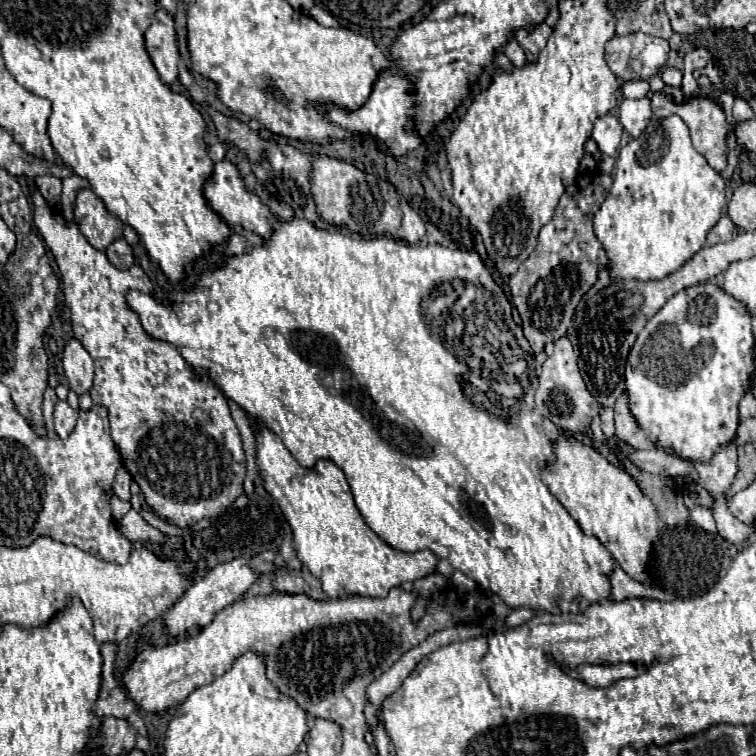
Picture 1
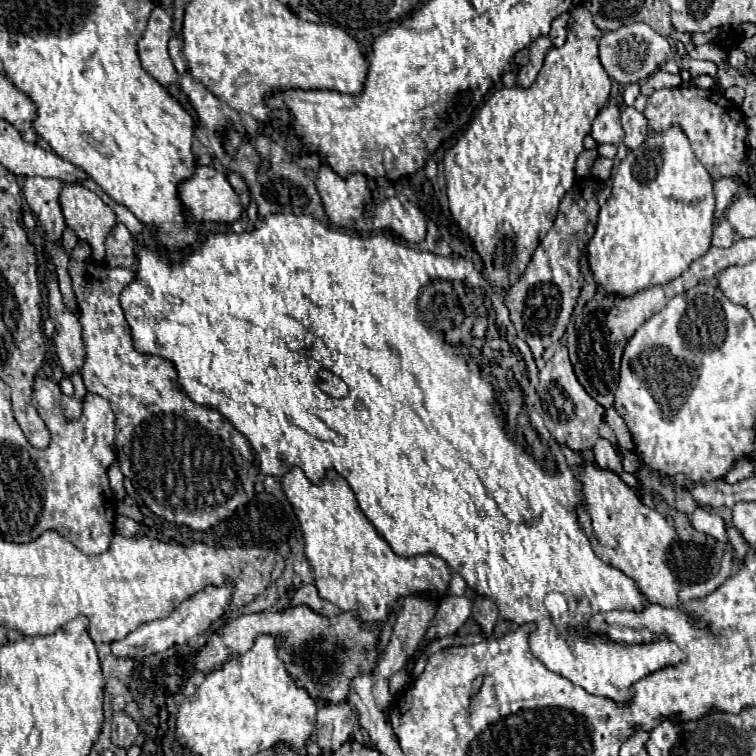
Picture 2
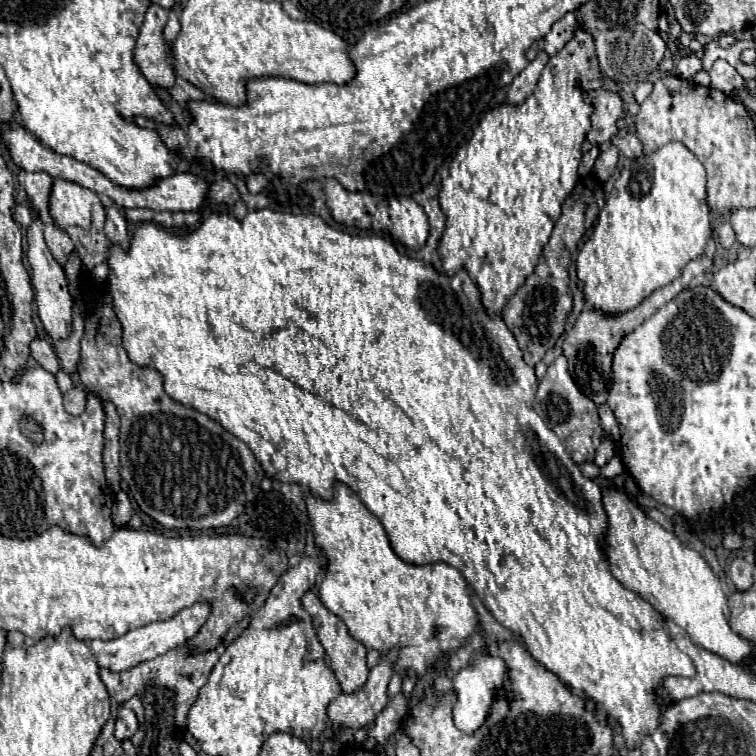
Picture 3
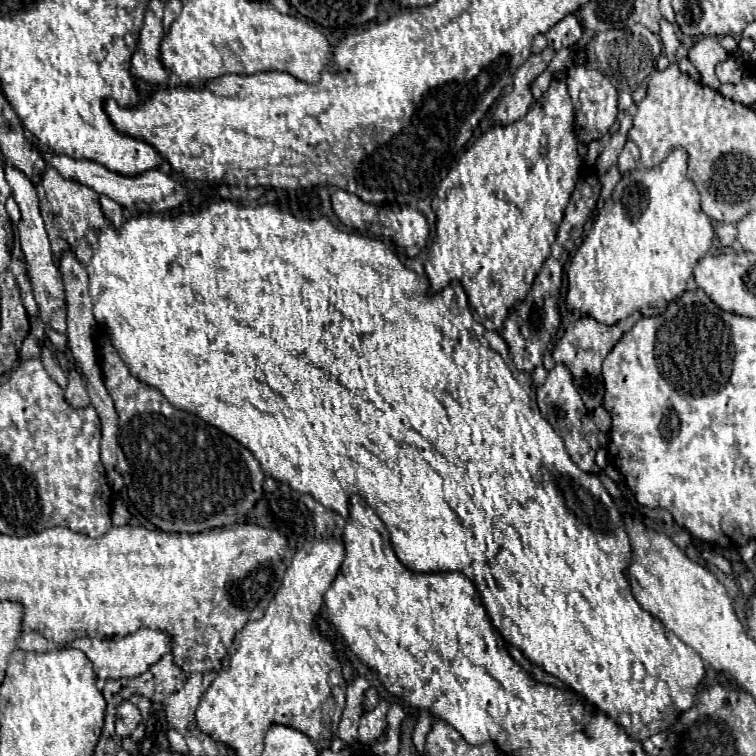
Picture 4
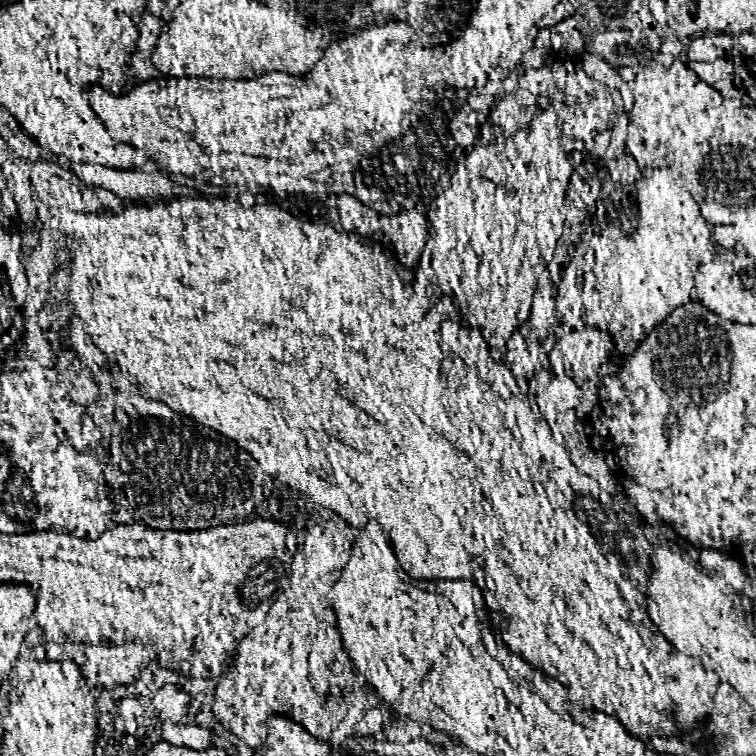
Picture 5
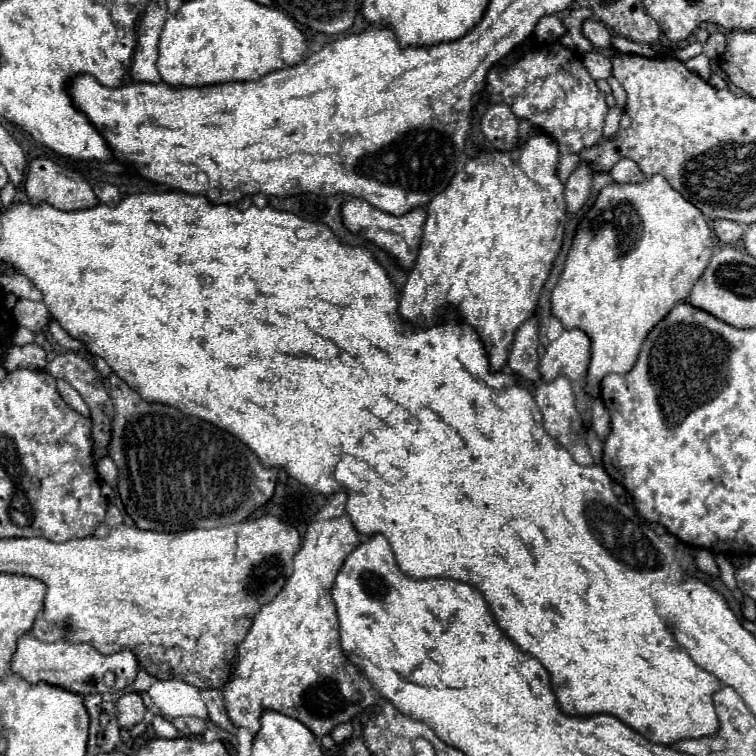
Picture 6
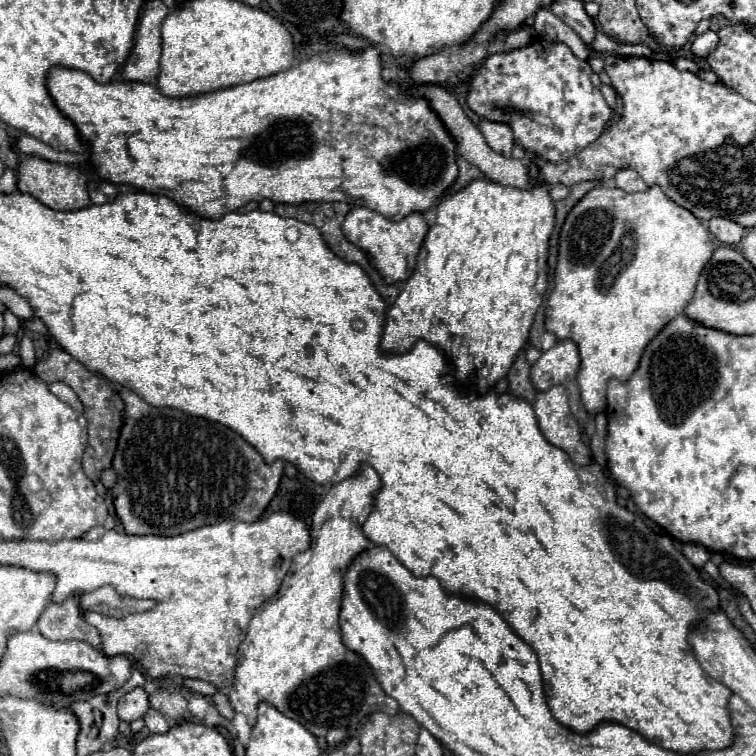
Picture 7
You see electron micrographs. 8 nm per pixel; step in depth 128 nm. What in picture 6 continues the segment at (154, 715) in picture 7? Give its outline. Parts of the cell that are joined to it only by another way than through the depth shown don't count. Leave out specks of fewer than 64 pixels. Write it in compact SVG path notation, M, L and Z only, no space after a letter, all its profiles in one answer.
M154 716L152 728L154 728L156 736L162 736L162 738L176 738L178 736L178 730L172 726L172 722L162 716Z

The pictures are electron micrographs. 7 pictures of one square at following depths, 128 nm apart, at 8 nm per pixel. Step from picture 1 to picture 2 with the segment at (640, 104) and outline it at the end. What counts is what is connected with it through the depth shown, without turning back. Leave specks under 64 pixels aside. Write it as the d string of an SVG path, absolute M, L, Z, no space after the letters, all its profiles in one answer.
M626 106L622 110L622 128L624 128L624 144L632 150L638 148L648 134L648 120L642 112Z

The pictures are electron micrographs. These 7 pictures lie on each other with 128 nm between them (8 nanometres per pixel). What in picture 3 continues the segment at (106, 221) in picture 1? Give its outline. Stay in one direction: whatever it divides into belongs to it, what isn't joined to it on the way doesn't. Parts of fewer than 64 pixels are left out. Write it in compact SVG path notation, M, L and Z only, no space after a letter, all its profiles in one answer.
M56 178L54 186L52 186L52 196L50 196L50 214L52 214L52 218L56 216L56 224L64 232L70 234L70 238L74 240L74 246L76 246L82 262L86 262L88 270L94 270L94 266L98 266L100 262L104 262L108 258L110 246L108 246L106 236L104 236L106 214L104 214L104 206L102 206L96 192Z

